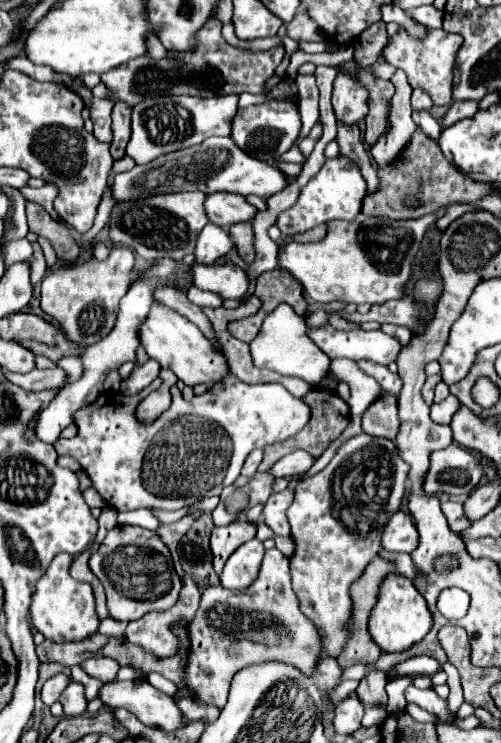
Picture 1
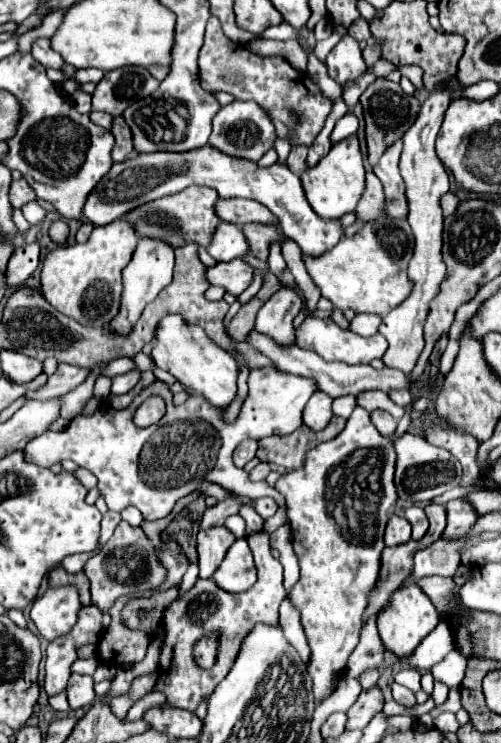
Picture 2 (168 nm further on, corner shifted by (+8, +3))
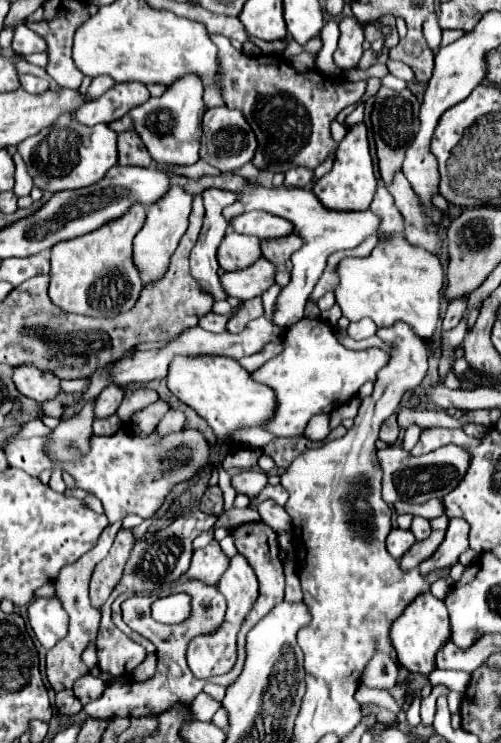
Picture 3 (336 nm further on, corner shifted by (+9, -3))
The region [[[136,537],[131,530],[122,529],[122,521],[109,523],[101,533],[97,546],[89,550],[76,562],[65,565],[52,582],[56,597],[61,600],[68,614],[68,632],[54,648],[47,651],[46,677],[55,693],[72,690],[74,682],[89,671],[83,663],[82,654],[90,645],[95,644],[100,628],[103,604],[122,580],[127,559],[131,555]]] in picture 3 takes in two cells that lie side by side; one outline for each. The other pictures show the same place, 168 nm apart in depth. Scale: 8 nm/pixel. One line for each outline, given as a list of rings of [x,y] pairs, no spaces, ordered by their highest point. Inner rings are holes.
[[[122,521],[109,523],[101,533],[97,546],[77,559],[76,562],[65,565],[57,575],[57,579],[52,582],[55,586],[56,597],[61,600],[62,606],[68,614],[67,635],[59,640],[54,648],[48,650],[46,656],[46,677],[55,693],[72,690],[74,682],[89,672],[86,664],[83,663],[82,654],[90,645],[96,643],[101,622],[100,609],[91,606],[88,596],[90,579],[97,563],[107,556],[120,529],[122,529]]]
[[[120,529],[105,559],[95,566],[88,591],[93,608],[101,609],[113,589],[122,580],[127,559],[131,555],[135,542],[136,537],[131,530]]]

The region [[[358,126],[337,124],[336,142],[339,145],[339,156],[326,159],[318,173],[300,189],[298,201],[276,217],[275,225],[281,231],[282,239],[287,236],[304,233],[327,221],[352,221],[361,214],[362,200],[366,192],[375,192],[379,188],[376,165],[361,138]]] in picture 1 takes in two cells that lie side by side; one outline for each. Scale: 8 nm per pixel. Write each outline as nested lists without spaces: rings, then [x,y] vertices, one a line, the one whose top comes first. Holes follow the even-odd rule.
[[[337,124],[335,140],[339,145],[339,156],[347,157],[355,162],[362,178],[366,180],[367,192],[375,192],[376,188],[379,188],[379,177],[377,177],[376,165],[372,161],[360,132],[360,128],[356,125]]]
[[[337,156],[326,159],[318,173],[310,177],[310,181],[300,189],[298,201],[276,217],[275,225],[281,231],[282,239],[287,236],[304,233],[327,221],[352,221],[361,214],[362,200],[367,192],[366,180],[355,162],[347,157]]]

